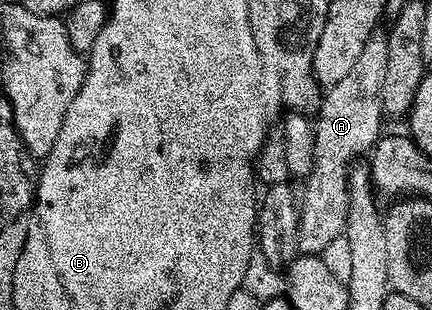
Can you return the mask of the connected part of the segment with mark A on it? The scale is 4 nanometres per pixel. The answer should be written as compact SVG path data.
M378 31L367 39L367 47L363 47L363 55L339 79L339 83L328 86L324 90L315 113L315 155L313 169L304 178L305 193L300 194L301 218L297 232L297 247L302 254L319 255L331 239L342 236L348 219L349 197L349 161L356 159L360 153L368 154L382 136L381 121L381 88L385 78L387 63L388 36Z

